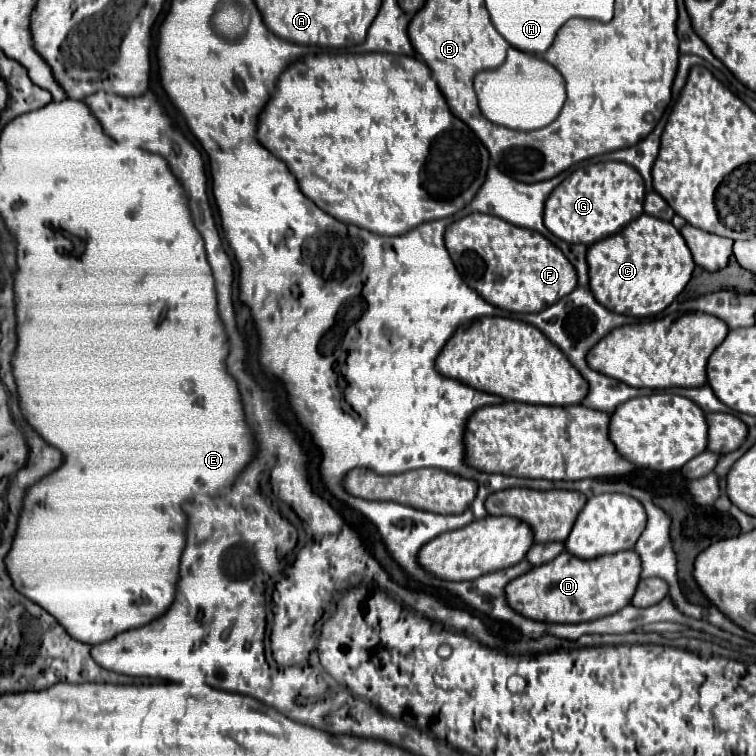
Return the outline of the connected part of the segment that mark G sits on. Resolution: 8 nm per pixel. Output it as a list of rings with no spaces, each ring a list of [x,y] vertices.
[[[596,162],[576,168],[546,200],[544,224],[560,240],[570,244],[594,244],[620,232],[628,222],[636,220],[644,210],[644,180],[624,162]]]

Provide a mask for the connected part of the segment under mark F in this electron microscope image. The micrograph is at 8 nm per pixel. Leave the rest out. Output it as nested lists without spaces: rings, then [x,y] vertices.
[[[468,214],[446,228],[446,248],[464,282],[508,312],[540,312],[576,288],[576,270],[548,238],[490,214]]]

